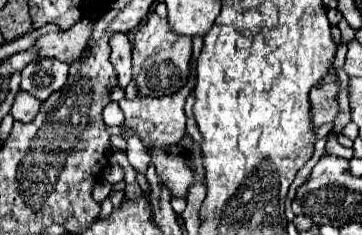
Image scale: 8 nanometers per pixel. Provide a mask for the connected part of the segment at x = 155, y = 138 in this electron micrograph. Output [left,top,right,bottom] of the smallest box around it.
[120,36,203,150]

